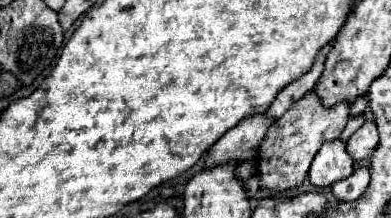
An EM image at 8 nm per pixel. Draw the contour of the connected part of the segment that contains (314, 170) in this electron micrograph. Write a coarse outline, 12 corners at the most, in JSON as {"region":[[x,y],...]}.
{"region":[[345,141],[323,143],[309,179],[329,187],[353,173]]}

